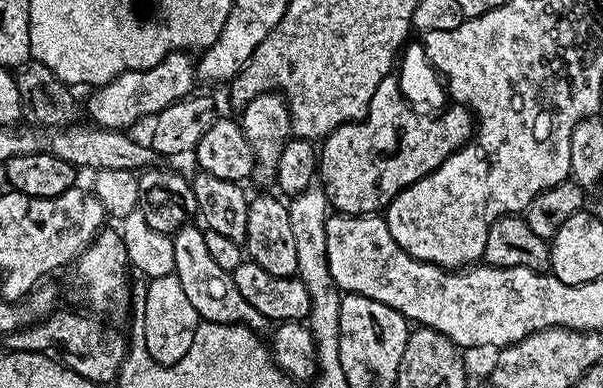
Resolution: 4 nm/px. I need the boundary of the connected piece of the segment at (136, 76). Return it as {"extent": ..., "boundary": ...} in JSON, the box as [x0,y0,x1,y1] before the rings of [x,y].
{"extent":[86,52,196,131],"boundary":[[[189,52],[169,53],[156,67],[132,69],[129,73],[121,73],[106,85],[97,86],[94,93],[86,101],[86,109],[90,112],[89,120],[93,124],[115,131],[126,131],[137,123],[141,117],[153,118],[164,107],[191,96],[196,86],[196,61]]]}

